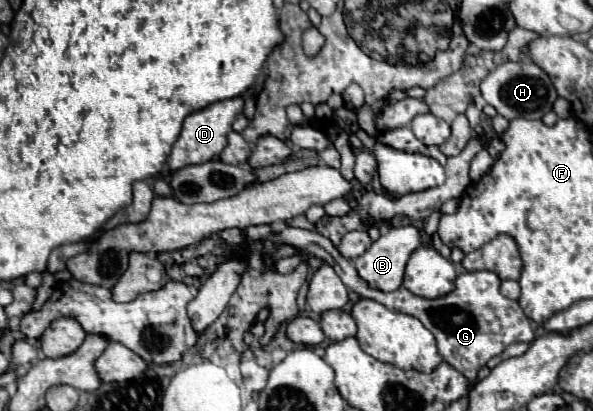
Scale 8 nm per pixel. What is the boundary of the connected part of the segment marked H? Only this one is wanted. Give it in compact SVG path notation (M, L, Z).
M507 61L499 65L495 71L491 71L483 81L481 81L481 95L483 99L497 109L499 115L505 119L541 119L547 111L551 111L553 101L557 99L557 91L547 77L543 69L539 69L535 63L523 63L523 61Z

